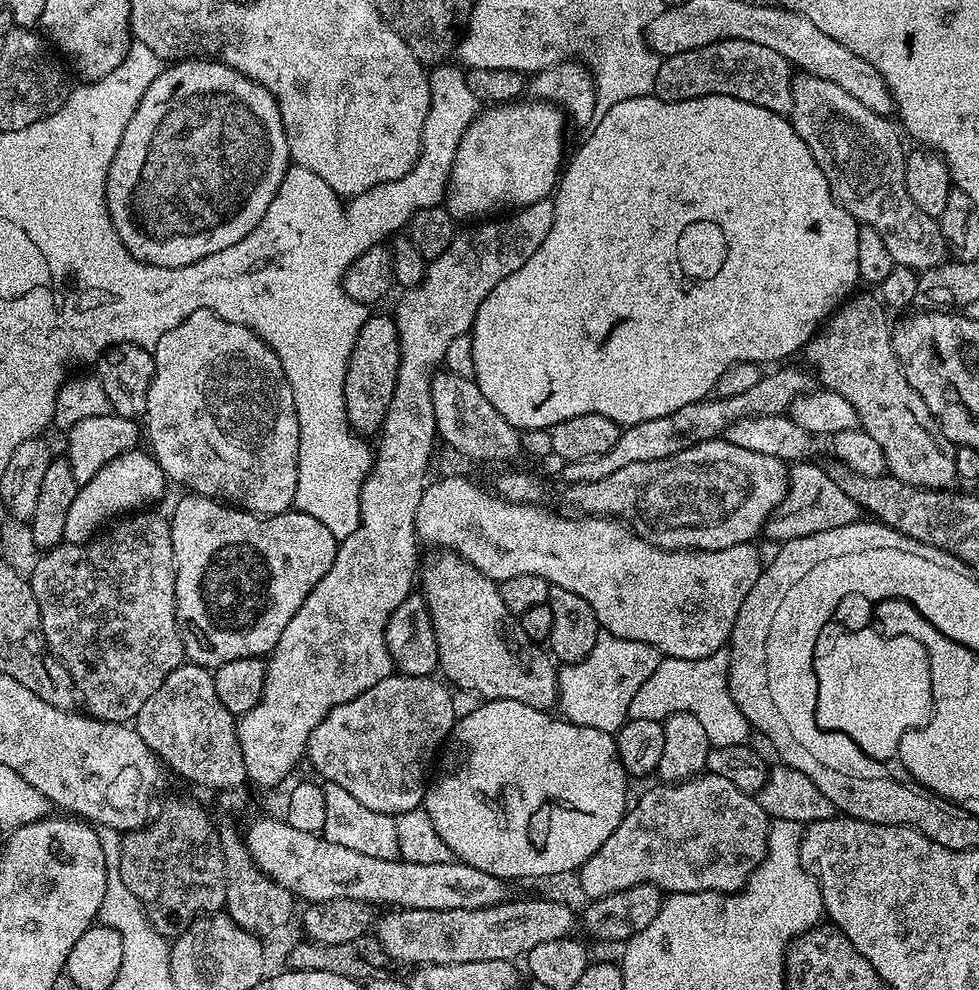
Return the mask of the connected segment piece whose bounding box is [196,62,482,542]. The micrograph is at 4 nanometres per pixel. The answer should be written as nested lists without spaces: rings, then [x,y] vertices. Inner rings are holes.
[[[452,62],[437,64],[428,72],[430,110],[426,114],[426,126],[422,126],[420,157],[416,159],[416,165],[405,176],[390,182],[382,182],[362,194],[351,197],[347,201],[348,209],[344,212],[345,201],[337,196],[334,190],[330,190],[330,186],[326,186],[326,182],[322,182],[322,178],[318,178],[318,174],[314,174],[305,168],[289,166],[282,178],[282,186],[278,186],[278,194],[274,194],[274,202],[270,202],[266,214],[262,214],[262,222],[258,222],[258,226],[254,226],[254,230],[250,230],[250,234],[246,234],[246,238],[242,238],[242,242],[234,242],[234,246],[226,246],[226,250],[218,250],[218,254],[210,254],[196,262],[196,296],[204,296],[202,310],[210,310],[222,318],[226,318],[226,322],[246,326],[251,332],[258,334],[258,338],[262,338],[262,342],[266,342],[266,346],[270,346],[270,350],[274,350],[274,354],[282,362],[282,370],[286,374],[286,378],[290,382],[290,390],[294,394],[294,404],[298,414],[298,430],[300,431],[298,438],[298,490],[294,494],[294,508],[295,511],[302,514],[310,514],[310,518],[318,518],[318,522],[322,522],[322,526],[326,526],[326,530],[330,530],[330,534],[334,534],[337,542],[344,540],[350,534],[354,534],[354,530],[358,530],[360,525],[360,491],[364,485],[364,480],[372,470],[374,459],[373,445],[372,447],[368,445],[371,443],[365,437],[357,436],[346,418],[346,406],[344,405],[346,366],[350,354],[354,350],[358,330],[362,330],[362,326],[369,318],[370,308],[369,305],[362,302],[354,302],[354,298],[350,298],[344,292],[344,275],[350,266],[350,262],[354,262],[354,258],[358,258],[376,244],[384,244],[385,241],[397,235],[401,230],[407,229],[415,212],[423,208],[437,207],[443,201],[444,191],[450,176],[450,166],[454,166],[454,154],[458,150],[458,142],[462,138],[462,134],[466,134],[470,122],[482,108],[481,101],[476,100],[470,91],[470,86],[466,86],[465,69],[455,63],[453,64]]]

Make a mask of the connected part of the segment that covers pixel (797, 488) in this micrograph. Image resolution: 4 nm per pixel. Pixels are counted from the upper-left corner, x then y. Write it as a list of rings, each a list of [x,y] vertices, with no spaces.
[[[796,462],[788,470],[788,492],[782,503],[772,512],[764,524],[763,535],[775,542],[806,538],[810,534],[822,534],[822,530],[838,530],[838,526],[850,526],[861,519],[862,510],[854,498],[842,494],[835,475],[823,472],[812,462]]]

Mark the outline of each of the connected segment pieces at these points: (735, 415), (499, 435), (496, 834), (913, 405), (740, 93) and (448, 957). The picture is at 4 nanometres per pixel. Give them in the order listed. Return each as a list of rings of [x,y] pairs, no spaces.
[[[780,366],[777,372],[772,372],[769,374],[761,375],[759,382],[756,383],[754,387],[750,390],[746,390],[746,394],[734,394],[733,396],[721,396],[719,398],[705,398],[699,400],[696,404],[691,404],[690,406],[682,406],[682,410],[674,410],[674,414],[666,414],[662,418],[650,418],[650,422],[638,422],[637,424],[629,424],[627,427],[621,431],[618,442],[614,442],[614,446],[610,446],[610,450],[606,450],[606,454],[594,454],[594,458],[582,458],[581,460],[573,460],[571,462],[565,463],[564,468],[560,472],[560,476],[565,480],[565,485],[571,486],[573,484],[585,484],[586,482],[602,482],[602,478],[610,478],[610,474],[615,474],[618,470],[622,470],[626,466],[631,466],[634,462],[658,462],[658,458],[670,458],[674,454],[682,454],[682,450],[690,450],[690,446],[698,446],[702,442],[707,440],[714,440],[723,437],[727,433],[728,428],[734,422],[738,422],[742,418],[747,416],[778,416],[787,413],[788,407],[792,405],[792,400],[804,395],[805,392],[809,391],[810,384],[808,384],[809,373],[805,371],[803,367],[800,368],[784,368],[788,366]]]
[[[440,370],[433,375],[430,386],[430,398],[434,402],[434,422],[436,423],[436,435],[444,440],[460,456],[469,456],[472,460],[512,460],[522,452],[522,436],[494,406],[490,406],[486,394],[477,386],[473,378],[458,378],[458,374],[447,370]]]
[[[485,700],[477,705],[477,708],[470,709],[465,716],[463,713],[456,721],[454,740],[464,747],[465,752],[460,769],[450,773],[449,776],[440,776],[437,780],[435,777],[427,785],[424,793],[422,807],[430,818],[430,822],[434,822],[434,830],[438,830],[442,842],[446,842],[446,846],[450,846],[453,857],[459,863],[474,866],[474,870],[486,870],[486,874],[494,874],[499,880],[505,882],[520,880],[523,876],[560,876],[563,872],[575,873],[597,852],[602,846],[602,842],[606,842],[606,838],[610,838],[610,834],[614,834],[614,830],[618,830],[624,813],[630,807],[630,799],[628,800],[630,777],[624,771],[620,761],[615,735],[602,730],[590,730],[590,726],[571,724],[559,715],[551,716],[553,714],[551,711],[526,706],[526,702]]]
[[[860,295],[841,304],[804,345],[803,363],[814,376],[816,371],[827,391],[842,394],[854,406],[859,427],[882,446],[890,475],[919,488],[955,489],[957,445],[945,438],[918,390],[910,386],[892,345],[885,305],[875,295]]]
[[[723,40],[710,46],[698,46],[694,50],[686,50],[682,54],[663,57],[657,70],[657,78],[652,87],[653,93],[666,102],[682,102],[690,98],[706,98],[707,96],[729,96],[742,102],[754,102],[754,106],[762,106],[771,112],[781,114],[792,110],[792,78],[790,65],[782,58],[782,54],[774,54],[770,46],[758,46],[758,42],[745,40]]]
[[[515,900],[497,904],[495,908],[474,910],[388,910],[374,924],[374,935],[397,965],[457,964],[458,962],[490,962],[527,957],[538,942],[566,940],[578,928],[578,916],[560,900]]]

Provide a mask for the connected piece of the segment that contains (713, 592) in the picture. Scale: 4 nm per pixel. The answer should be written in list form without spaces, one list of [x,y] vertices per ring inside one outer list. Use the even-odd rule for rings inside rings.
[[[444,476],[433,484],[431,481],[424,489],[422,502],[418,502],[417,537],[423,543],[425,540],[437,544],[437,549],[458,553],[491,580],[537,576],[546,578],[551,587],[574,590],[578,598],[590,602],[590,610],[594,610],[603,631],[618,638],[646,642],[665,657],[693,660],[721,651],[731,641],[738,610],[742,610],[746,594],[754,590],[754,582],[758,582],[762,571],[760,552],[752,542],[713,552],[671,552],[646,542],[631,528],[607,516],[559,516],[548,508],[540,508],[539,503],[511,504],[491,495],[464,476]]]

